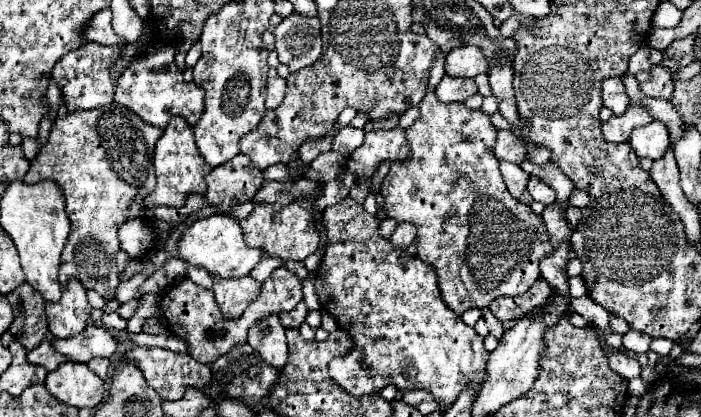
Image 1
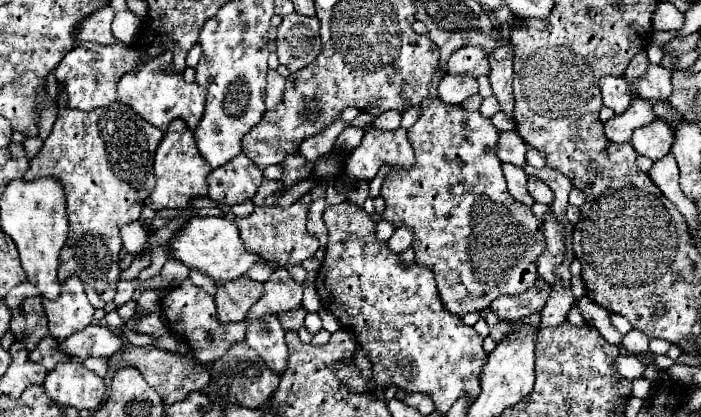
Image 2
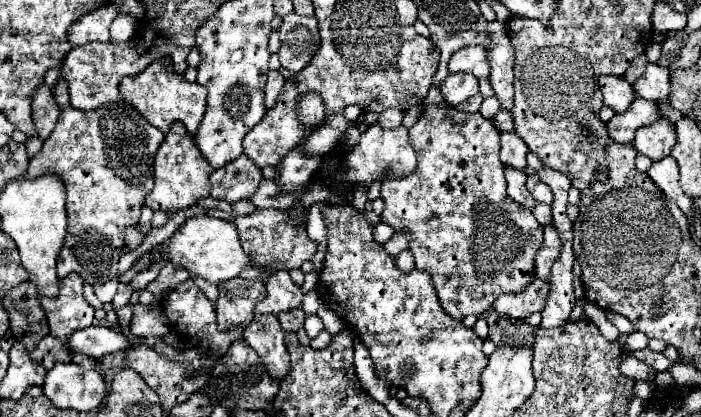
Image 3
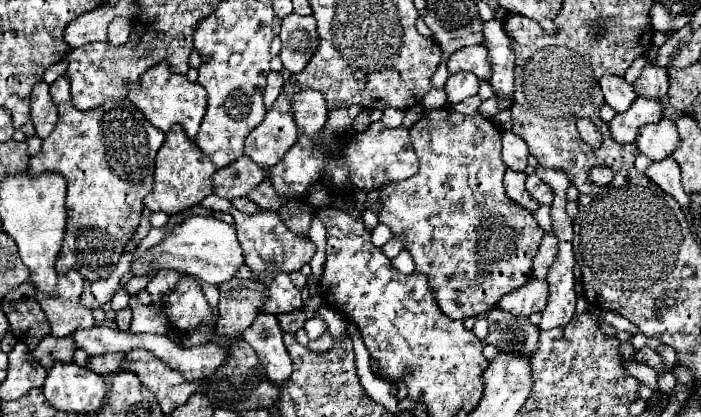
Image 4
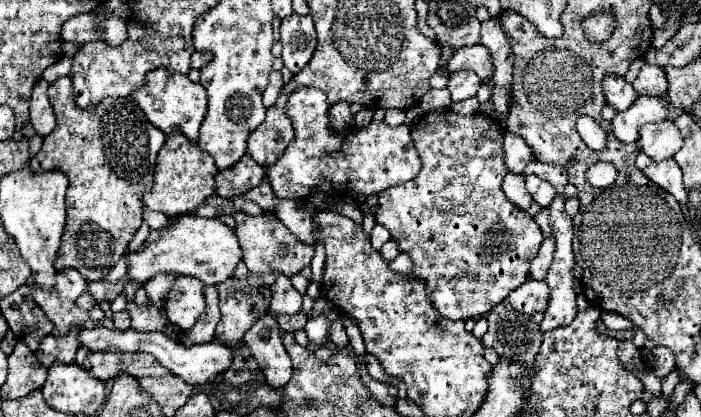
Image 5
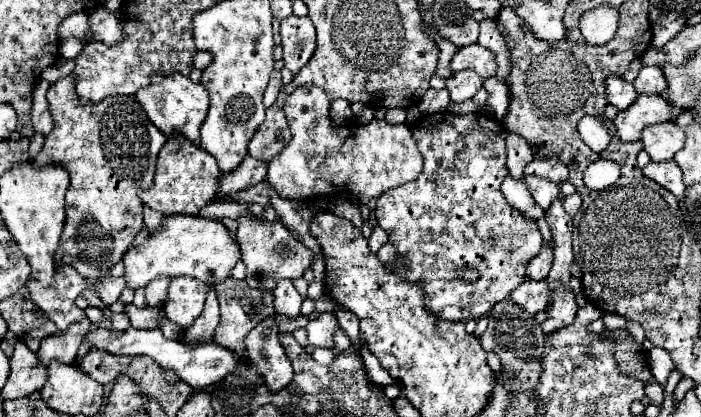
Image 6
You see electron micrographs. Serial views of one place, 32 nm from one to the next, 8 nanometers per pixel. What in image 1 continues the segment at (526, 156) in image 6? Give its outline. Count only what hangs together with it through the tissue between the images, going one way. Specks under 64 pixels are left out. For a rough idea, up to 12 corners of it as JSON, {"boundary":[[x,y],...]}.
{"boundary":[[498,130],[494,156],[520,164],[524,148],[512,130]]}

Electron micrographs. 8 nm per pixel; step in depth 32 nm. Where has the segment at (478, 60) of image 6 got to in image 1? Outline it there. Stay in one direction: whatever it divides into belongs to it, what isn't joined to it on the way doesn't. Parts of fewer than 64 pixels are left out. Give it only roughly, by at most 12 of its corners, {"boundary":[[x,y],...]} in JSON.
{"boundary":[[460,46],[446,56],[446,74],[488,72],[480,48]]}

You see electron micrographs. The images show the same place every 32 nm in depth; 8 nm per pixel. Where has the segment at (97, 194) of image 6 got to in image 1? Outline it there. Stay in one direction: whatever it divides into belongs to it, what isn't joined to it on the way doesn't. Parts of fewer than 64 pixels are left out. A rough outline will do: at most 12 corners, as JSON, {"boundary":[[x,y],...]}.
{"boundary":[[60,106],[26,184],[52,180],[72,234],[60,282],[120,284],[118,226],[154,190],[160,128]]}

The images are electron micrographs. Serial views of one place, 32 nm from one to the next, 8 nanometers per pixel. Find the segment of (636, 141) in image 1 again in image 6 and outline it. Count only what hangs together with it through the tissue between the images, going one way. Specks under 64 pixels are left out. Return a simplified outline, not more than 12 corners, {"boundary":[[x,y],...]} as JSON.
{"boundary":[[672,120],[646,126],[640,142],[654,162],[670,160],[684,146]]}

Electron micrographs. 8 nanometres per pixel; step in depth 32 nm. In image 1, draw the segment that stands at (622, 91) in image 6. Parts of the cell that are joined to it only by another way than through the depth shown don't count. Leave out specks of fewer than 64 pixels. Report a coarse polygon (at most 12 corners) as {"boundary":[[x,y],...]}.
{"boundary":[[620,78],[602,84],[604,106],[624,114],[630,104]]}

